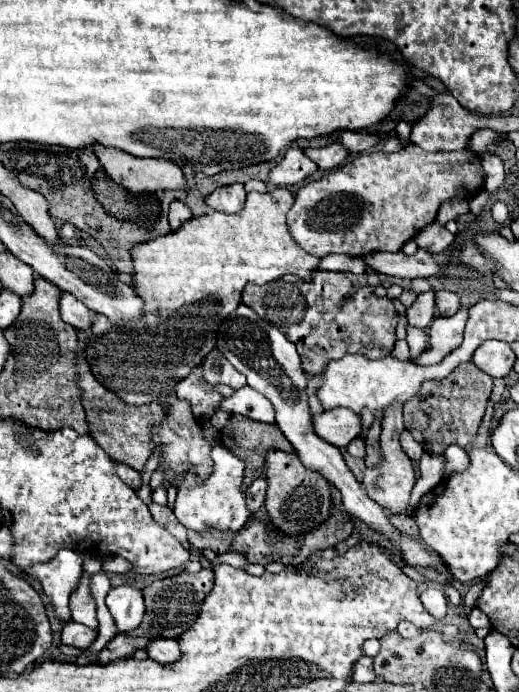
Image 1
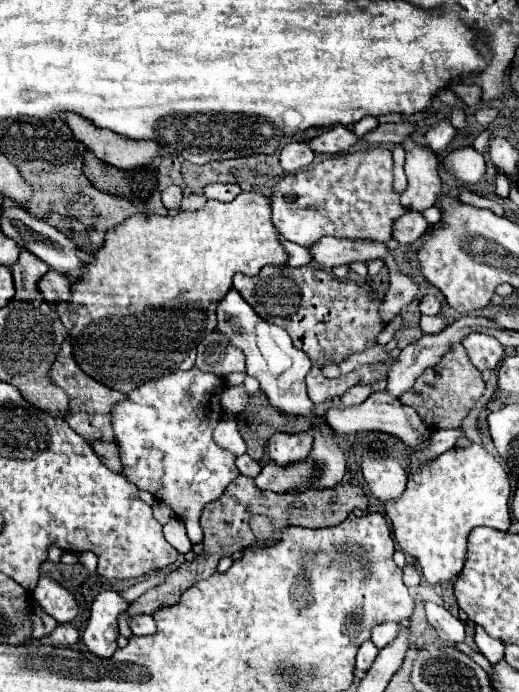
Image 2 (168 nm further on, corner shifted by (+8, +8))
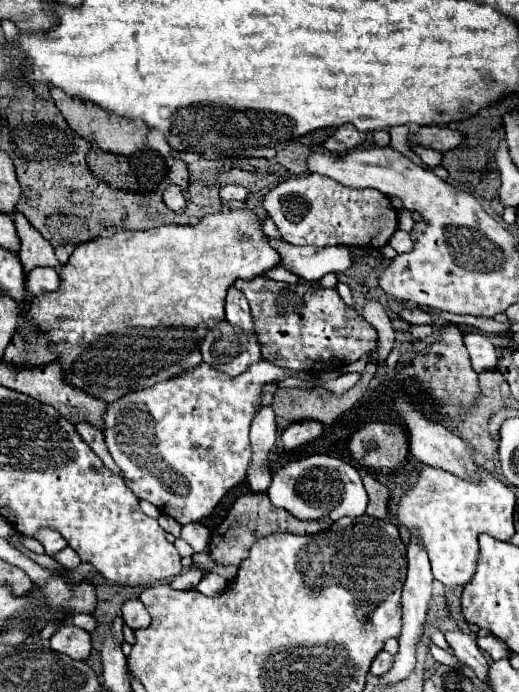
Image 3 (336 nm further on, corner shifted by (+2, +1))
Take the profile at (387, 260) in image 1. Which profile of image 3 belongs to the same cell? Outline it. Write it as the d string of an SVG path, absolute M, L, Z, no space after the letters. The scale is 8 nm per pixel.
M267 238L271 246L279 252L279 266L291 270L301 280L317 282L329 272L343 272L351 266L351 250L345 246L317 248L317 246L293 246L283 240Z

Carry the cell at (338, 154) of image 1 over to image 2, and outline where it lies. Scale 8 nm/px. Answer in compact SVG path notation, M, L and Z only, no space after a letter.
M335 125L333 129L329 129L327 133L315 137L309 141L309 147L317 153L317 155L337 155L337 153L345 153L349 151L353 145L357 143L357 137L353 131L349 131L343 125Z

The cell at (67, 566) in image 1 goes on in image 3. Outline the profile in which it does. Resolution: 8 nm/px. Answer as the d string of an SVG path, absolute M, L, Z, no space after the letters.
M49 528L39 530L33 538L39 540L39 542L45 546L47 554L55 554L55 552L59 552L59 550L63 550L63 548L67 546L65 538L61 538L61 534L57 534L55 530L49 530Z

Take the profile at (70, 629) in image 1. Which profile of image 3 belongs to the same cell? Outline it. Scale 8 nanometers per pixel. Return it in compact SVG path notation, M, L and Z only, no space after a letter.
M75 624L61 626L49 642L55 652L67 654L73 660L87 660L91 654L91 634Z

